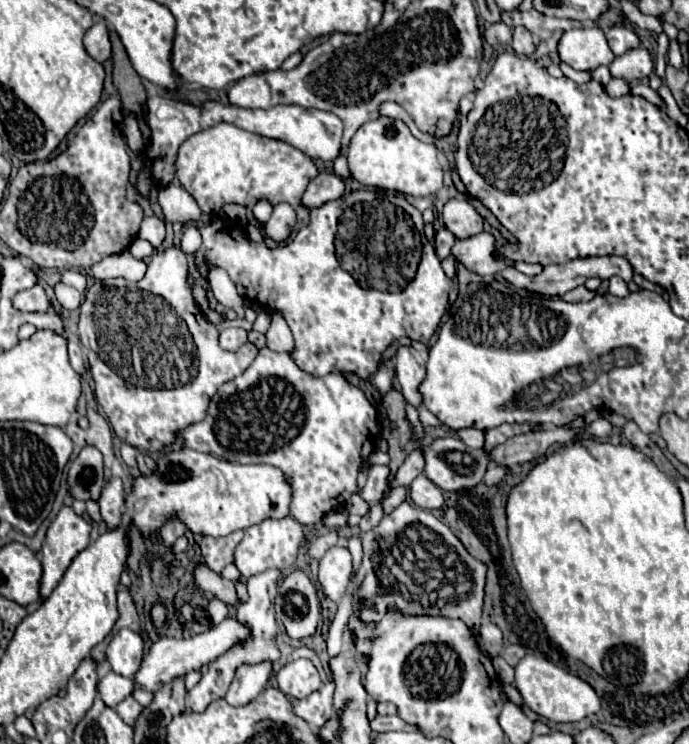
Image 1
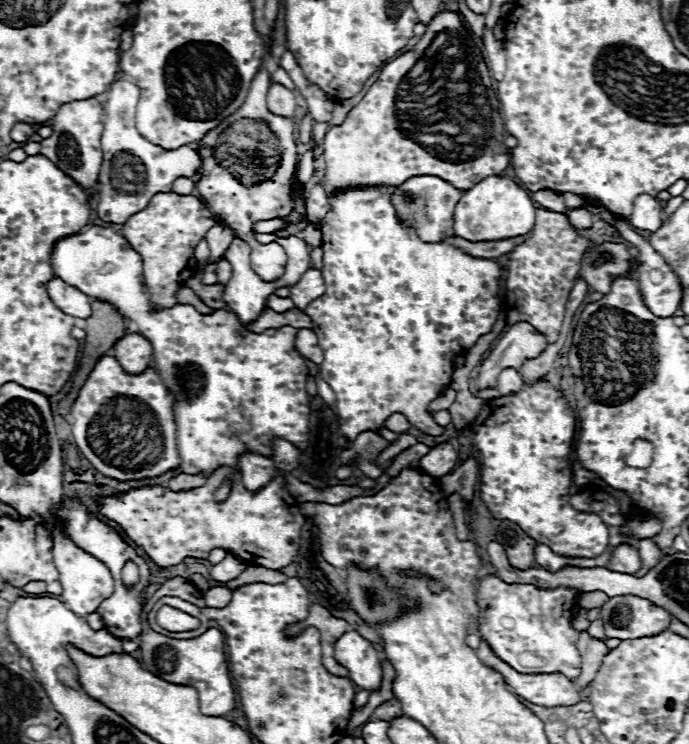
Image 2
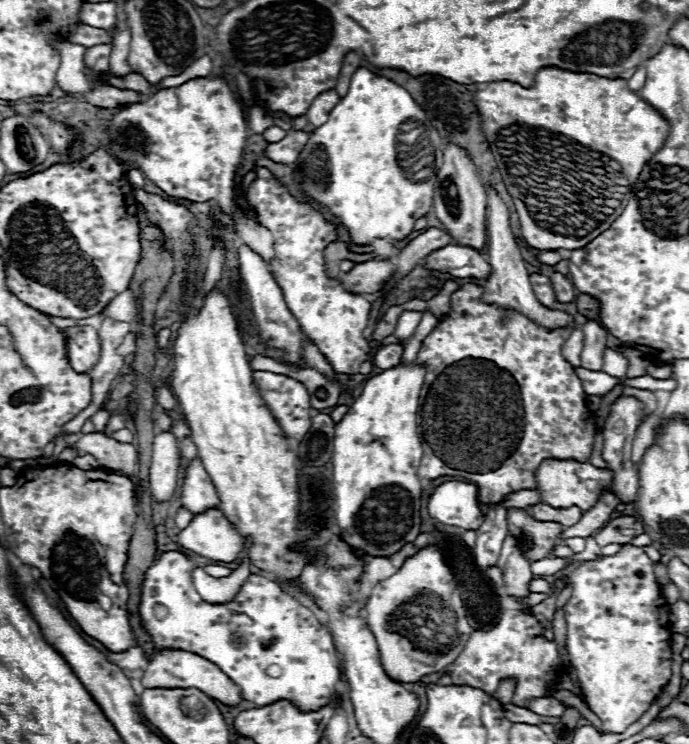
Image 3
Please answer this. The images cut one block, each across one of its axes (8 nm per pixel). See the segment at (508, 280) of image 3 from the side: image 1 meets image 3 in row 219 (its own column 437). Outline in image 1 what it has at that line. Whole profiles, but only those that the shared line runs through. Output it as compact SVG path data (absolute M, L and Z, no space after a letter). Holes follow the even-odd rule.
M420 476L410 484L410 498L416 506L426 508L426 510L442 508L444 504L442 490L436 484L432 484L426 476Z

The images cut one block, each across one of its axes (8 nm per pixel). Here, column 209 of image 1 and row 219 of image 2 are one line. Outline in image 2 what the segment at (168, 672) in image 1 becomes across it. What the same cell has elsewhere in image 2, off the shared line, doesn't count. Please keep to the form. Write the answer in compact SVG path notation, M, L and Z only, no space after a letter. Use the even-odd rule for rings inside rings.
M640 194L636 200L634 200L634 210L632 214L628 216L628 222L634 226L634 228L640 228L640 230L648 230L648 232L654 232L662 226L664 222L664 208L660 206L660 202L648 194Z

